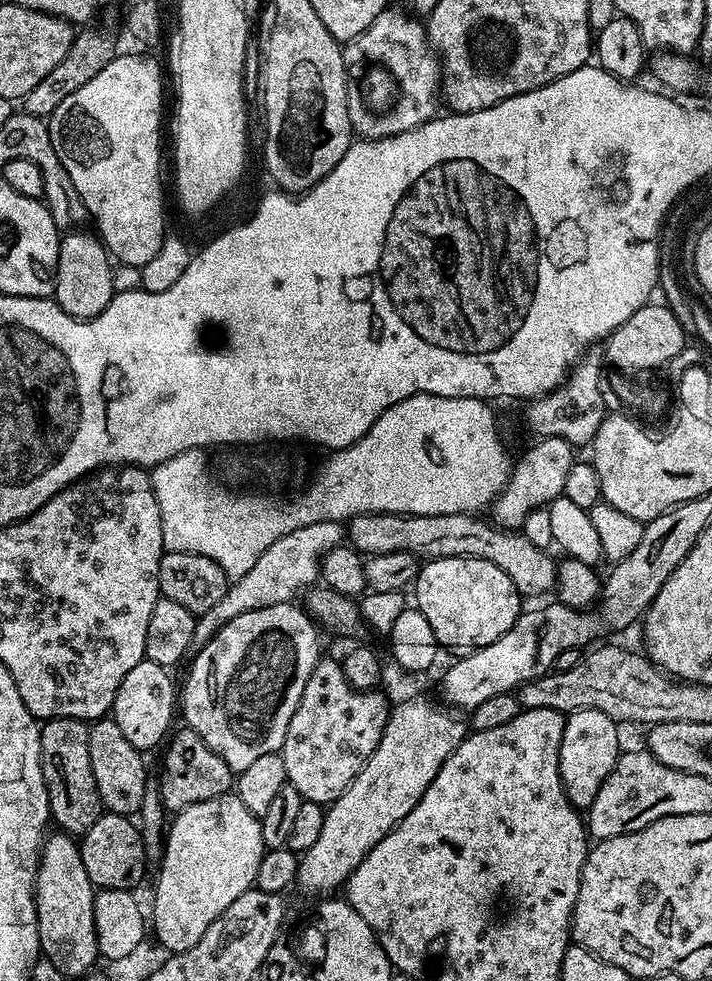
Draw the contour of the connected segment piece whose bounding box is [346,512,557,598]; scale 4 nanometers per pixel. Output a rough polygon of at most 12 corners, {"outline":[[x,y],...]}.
{"outline":[[470,512],[354,516],[361,556],[494,562],[521,597],[551,593],[551,560],[520,530]]}

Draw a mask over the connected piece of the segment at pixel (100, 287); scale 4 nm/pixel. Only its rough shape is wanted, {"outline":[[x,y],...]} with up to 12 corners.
{"outline":[[91,231],[58,250],[54,299],[92,320],[114,295],[113,261]]}

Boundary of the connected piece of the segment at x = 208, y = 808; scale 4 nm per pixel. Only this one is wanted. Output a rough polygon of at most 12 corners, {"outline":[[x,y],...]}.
{"outline":[[225,794],[171,817],[150,928],[185,952],[253,887],[260,817]]}

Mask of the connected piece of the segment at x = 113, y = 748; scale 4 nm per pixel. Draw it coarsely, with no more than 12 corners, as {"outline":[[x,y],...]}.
{"outline":[[116,721],[88,729],[90,766],[109,813],[139,813],[148,781],[141,749]]}

